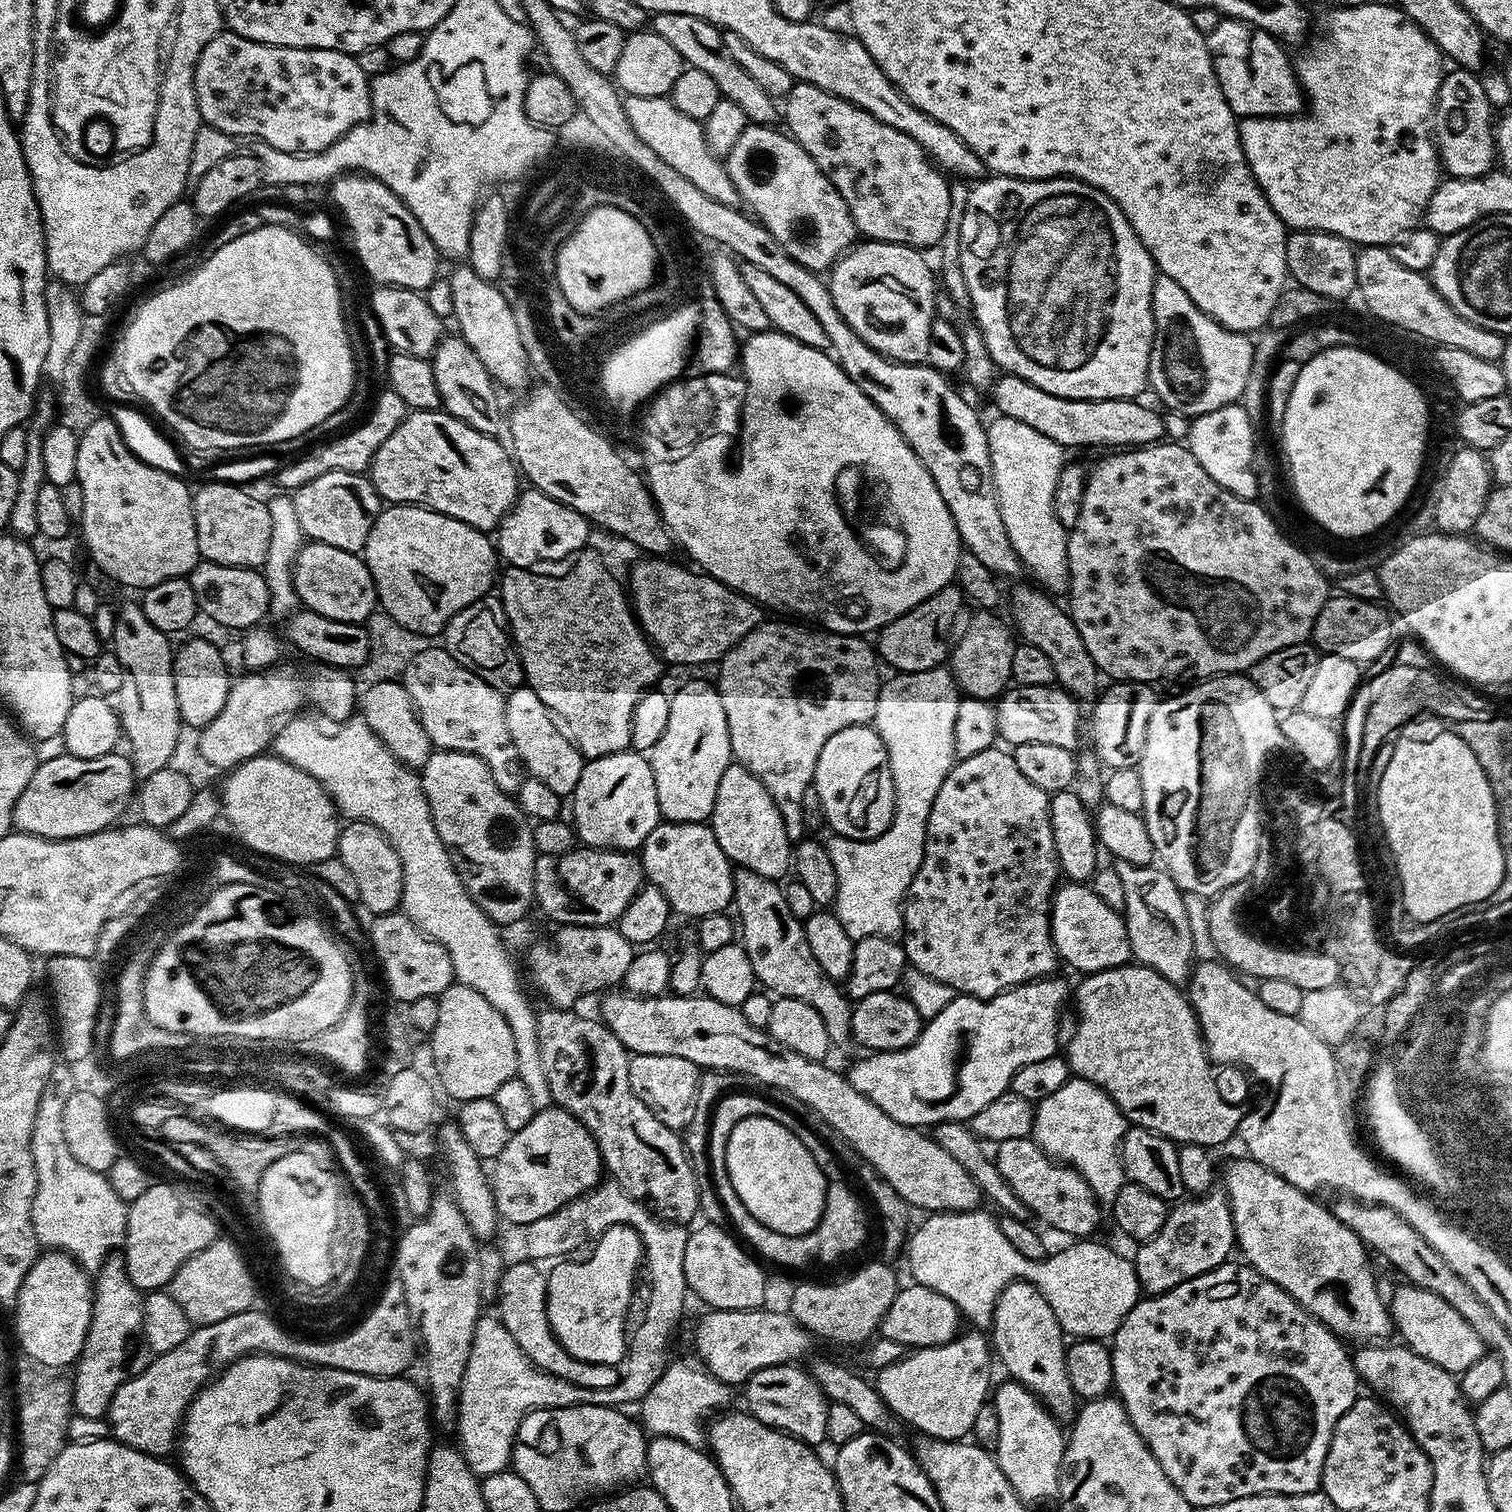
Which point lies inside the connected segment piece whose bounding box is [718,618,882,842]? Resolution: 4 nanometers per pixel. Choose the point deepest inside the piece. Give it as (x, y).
(786, 689)

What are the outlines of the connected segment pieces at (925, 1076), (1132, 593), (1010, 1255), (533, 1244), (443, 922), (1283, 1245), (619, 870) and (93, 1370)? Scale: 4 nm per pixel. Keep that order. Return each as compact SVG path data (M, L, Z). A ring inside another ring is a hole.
M1056 979L1017 984L1015 988L1007 988L988 1000L957 994L936 1017L921 1027L920 1036L910 1046L893 1052L864 1054L861 1060L854 1061L852 1069L846 1072L850 1086L854 1086L858 1094L870 1098L878 1110L890 1114L894 1122L902 1122L911 1128L924 1130L951 1120L971 1121L982 1106L994 1102L994 1098L1011 1089L1014 1074L1022 1070L1022 1066L1057 1055L1059 1048L1056 1047L1062 1044L1060 1011L1064 1008L1064 999L1067 996L1069 999L1070 988Z
M1157 442L1135 450L1116 450L1090 468L1084 482L1078 522L1068 532L1066 608L1074 626L1078 626L1078 634L1082 634L1082 642L1086 642L1086 650L1090 658L1094 658L1096 667L1105 677L1112 676L1108 678L1116 682L1150 685L1155 685L1156 680L1199 682L1221 674L1243 673L1266 658L1266 654L1274 654L1274 650L1305 643L1311 637L1312 627L1322 606L1330 598L1330 580L1321 572L1319 563L1315 559L1312 561L1290 537L1284 536L1263 503L1230 494L1230 490L1218 486L1218 482L1214 482L1214 478L1210 478L1210 474L1198 466L1198 458L1194 458L1187 446L1168 443Z
M984 1210L971 1212L938 1212L929 1215L928 1220L920 1224L920 1229L911 1233L906 1245L908 1268L912 1271L911 1279L930 1290L938 1290L959 1310L961 1317L968 1320L973 1329L988 1330L992 1326L992 1315L996 1309L998 1298L1006 1286L1015 1280L1024 1280L1032 1284L1050 1302L1050 1310L1054 1310L1054 1318L1062 1326L1065 1335L1073 1339L1109 1339L1114 1336L1136 1301L1141 1299L1142 1289L1138 1282L1136 1265L1131 1259L1119 1256L1112 1248L1104 1244L1095 1244L1095 1239L1084 1238L1072 1242L1069 1248L1061 1252L1053 1251L1047 1260L1031 1260L1022 1258L1014 1246L1010 1246L1006 1234L1002 1234L999 1223L984 1213Z
M601 1182L590 1191L583 1192L582 1195L580 1195L579 1200L572 1200L566 1206L562 1206L558 1210L554 1210L554 1214L546 1214L546 1218L538 1218L534 1222L523 1225L522 1232L524 1232L525 1246L528 1248L541 1248L541 1250L544 1251L545 1258L550 1260L549 1262L552 1262L557 1258L571 1257L573 1255L571 1252L578 1251L579 1248L587 1242L587 1240L590 1240L590 1242L595 1241L603 1234L604 1231L606 1231L606 1229L609 1228L609 1225L611 1224L628 1224L633 1228L634 1231L639 1234L641 1242L643 1244L643 1263L646 1265L646 1270L648 1266L648 1305L646 1305L644 1308L644 1317L641 1318L640 1325L638 1325L636 1329L633 1327L630 1332L630 1351L626 1356L626 1365L628 1364L628 1369L623 1369L620 1381L618 1381L618 1383L614 1386L610 1386L609 1388L603 1388L602 1390L590 1390L589 1388L583 1388L582 1386L574 1386L574 1382L566 1382L566 1378L558 1378L554 1374L543 1372L540 1368L537 1368L535 1364L529 1362L529 1360L526 1358L526 1354L522 1354L522 1350L514 1342L514 1338L510 1338L510 1330L506 1330L506 1326L504 1324L501 1324L499 1319L492 1317L491 1320L491 1318L486 1316L486 1314L481 1315L479 1317L479 1320L476 1321L476 1329L473 1332L473 1344L469 1354L469 1361L466 1363L465 1377L462 1378L459 1412L457 1414L458 1439L460 1438L460 1441L458 1441L458 1447L460 1451L463 1452L464 1457L466 1458L466 1462L470 1466L470 1470L478 1478L483 1478L489 1476L490 1474L498 1474L499 1472L505 1471L505 1469L509 1467L512 1458L512 1444L516 1440L516 1431L522 1422L522 1418L527 1414L527 1412L532 1411L532 1409L569 1408L575 1404L606 1404L609 1406L628 1406L624 1404L635 1405L650 1390L650 1386L654 1386L654 1382L658 1382L658 1378L662 1378L662 1374L664 1371L666 1371L666 1369L668 1369L670 1363L670 1355L668 1356L668 1351L670 1351L672 1348L672 1335L675 1334L676 1327L679 1326L680 1319L682 1319L684 1316L684 1303L686 1303L687 1300L690 1300L688 1283L686 1282L686 1242L688 1241L689 1229L685 1227L685 1225L672 1224L660 1219L656 1213L652 1211L647 1203L641 1202L639 1199L632 1197L630 1193L625 1192L624 1189L622 1189L617 1183ZM584 1211L592 1212L588 1216L589 1222L592 1223L592 1228L583 1228L583 1226L580 1225L580 1212Z
M308 714L285 719L277 727L270 744L271 751L298 766L298 770L306 770L310 778L318 781L328 791L337 813L345 821L365 820L384 832L402 862L404 915L412 919L418 930L448 951L455 979L478 990L478 994L506 1018L510 1034L514 1034L516 1076L526 1085L537 1110L549 1107L552 1095L538 1050L537 1009L532 1009L520 985L520 976L504 949L501 929L466 891L462 878L456 873L452 853L442 838L438 838L419 775L397 762L360 715L353 714L347 720L333 723L325 732L320 732L319 726L304 715Z
M1251 1158L1232 1160L1222 1168L1223 1191L1232 1211L1236 1231L1235 1247L1243 1259L1270 1282L1282 1286L1316 1320L1320 1320L1336 1336L1345 1341L1372 1342L1384 1338L1393 1331L1392 1314L1389 1305L1376 1289L1376 1276L1368 1261L1369 1249L1332 1212L1331 1207L1319 1204L1315 1195L1295 1188L1278 1174Z
M577 846L566 854L537 855L532 891L535 903L557 925L585 924L591 928L615 925L644 887L646 877L639 855L615 848Z
M123 1251L109 1252L94 1274L90 1326L80 1359L74 1365L76 1376L71 1377L75 1415L95 1421L107 1417L118 1386L125 1384L131 1376L137 1376L148 1364L150 1353L142 1330L144 1297L145 1293L130 1282Z

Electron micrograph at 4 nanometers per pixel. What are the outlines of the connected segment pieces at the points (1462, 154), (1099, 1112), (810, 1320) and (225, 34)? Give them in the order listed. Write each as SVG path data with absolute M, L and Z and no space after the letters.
M1458 67L1445 71L1436 95L1434 143L1443 171L1449 177L1457 176L1465 180L1493 171L1496 160L1494 110L1475 71Z
M1070 1078L1050 1098L1042 1098L1035 1109L1031 1139L1046 1155L1082 1174L1101 1205L1111 1206L1118 1190L1126 1183L1124 1164L1120 1160L1126 1121L1116 1103L1102 1088L1094 1086L1094 1082Z
M864 1264L853 1276L837 1284L800 1284L792 1292L790 1315L813 1337L832 1344L864 1346L877 1335L890 1302L898 1291L896 1272L888 1264Z
M221 30L198 54L198 62L194 70L193 86L196 87L196 105L200 111L201 121L207 127L217 128L226 134L237 138L251 138L261 140L274 150L286 150L286 154L304 154L305 152L321 152L326 150L338 138L342 138L350 129L359 124L363 124L374 112L374 93L370 83L369 73L364 73L364 68L359 64L355 55L338 50L322 50L321 48L280 48L277 44L263 44L254 42L250 38L242 38L237 32L231 30Z

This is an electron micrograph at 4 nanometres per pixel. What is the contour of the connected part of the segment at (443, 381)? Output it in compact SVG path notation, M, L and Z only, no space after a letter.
M458 334L445 335L433 352L431 365L435 370L443 409L459 420L466 421L480 433L496 436L504 421L504 411L499 408L500 394L469 344Z

